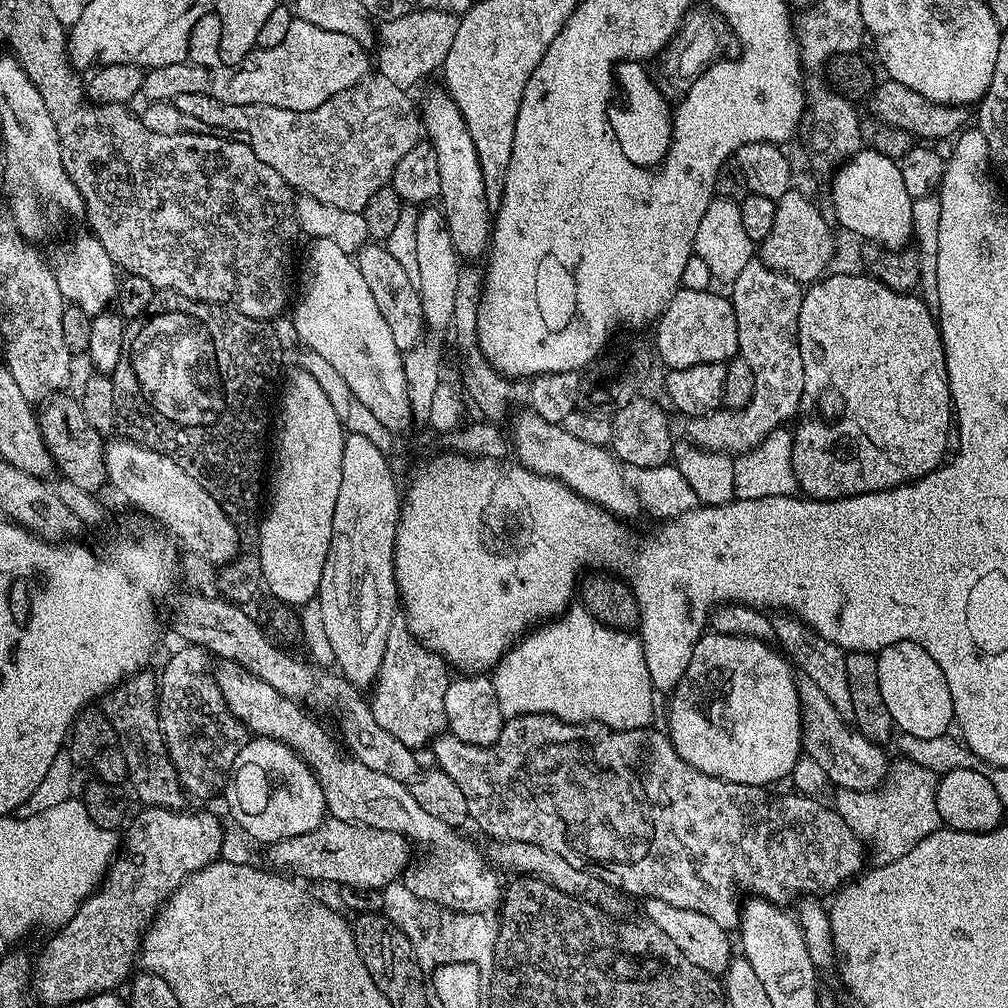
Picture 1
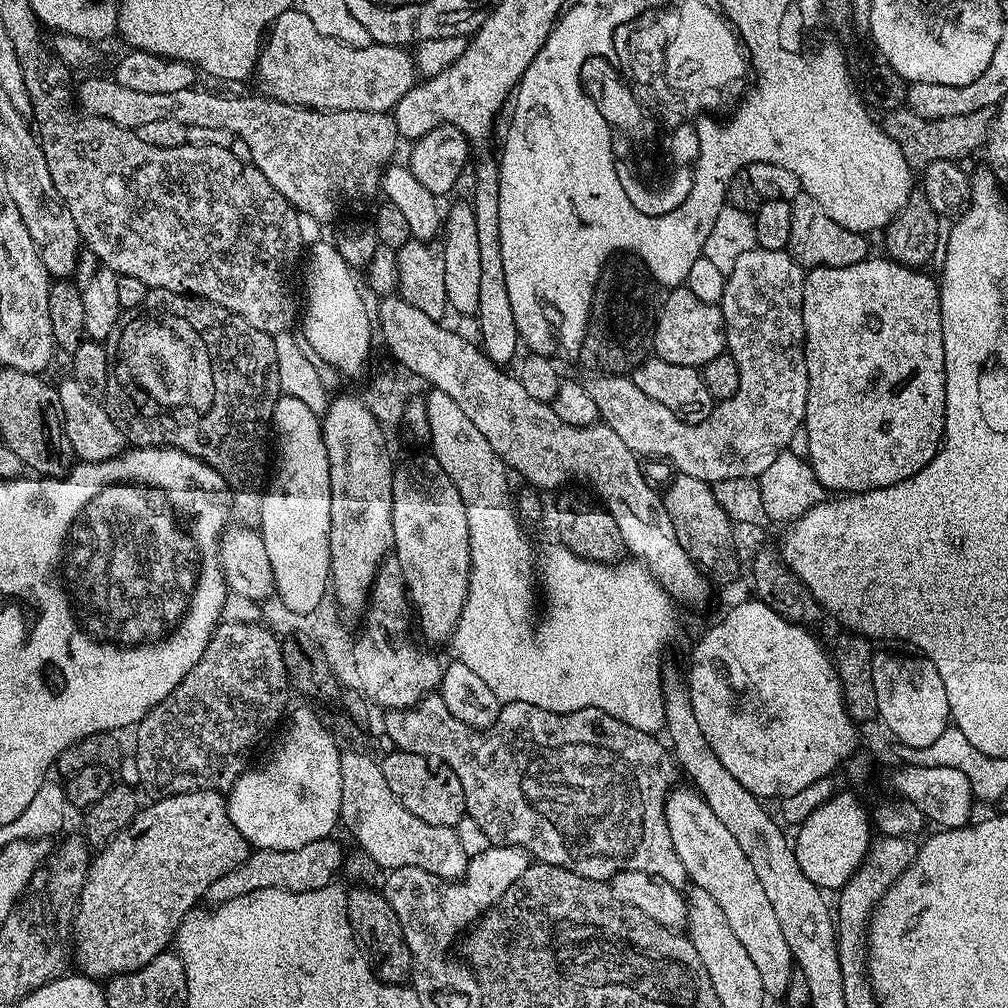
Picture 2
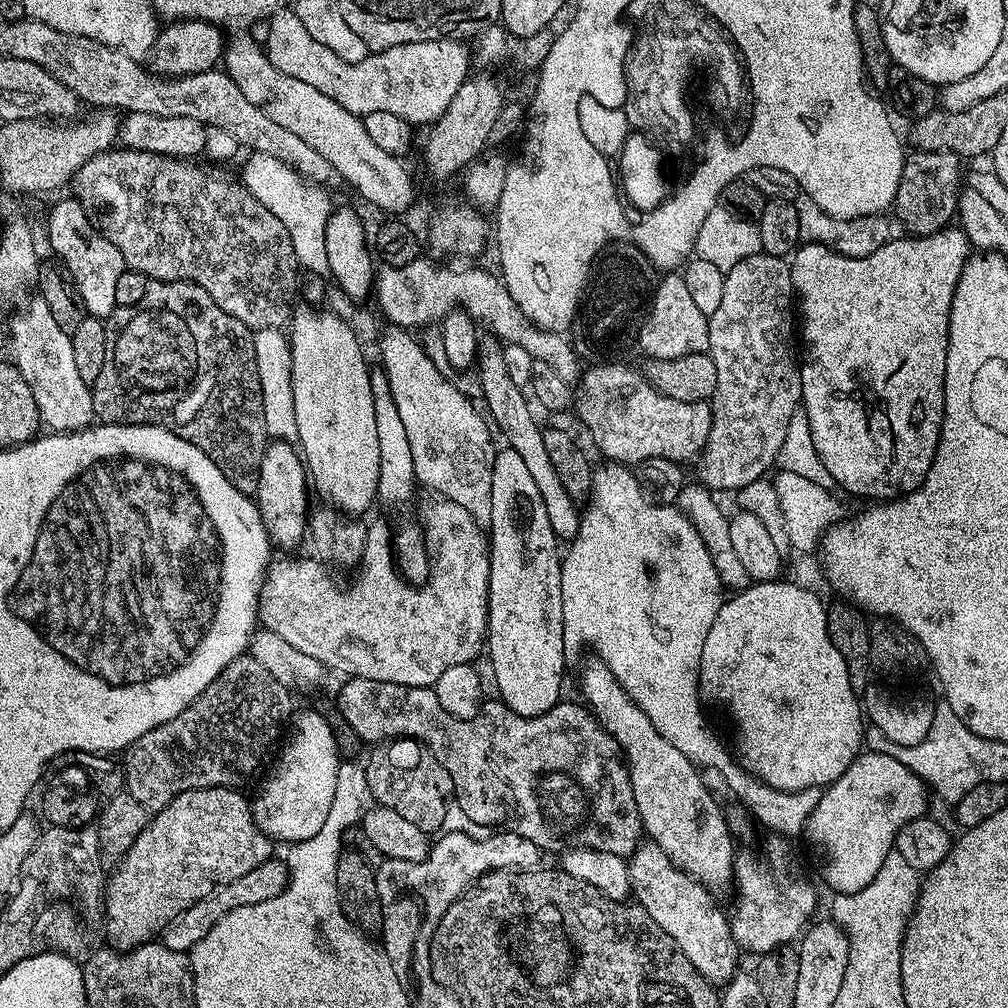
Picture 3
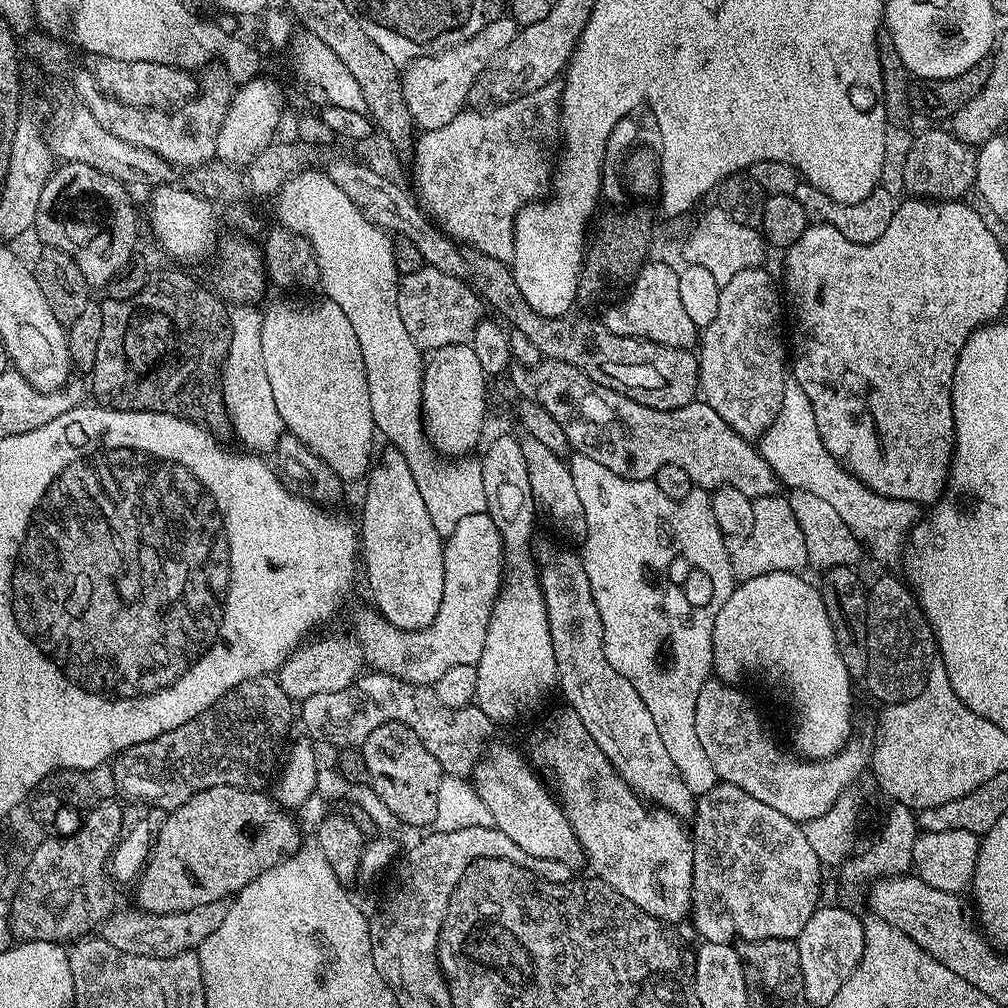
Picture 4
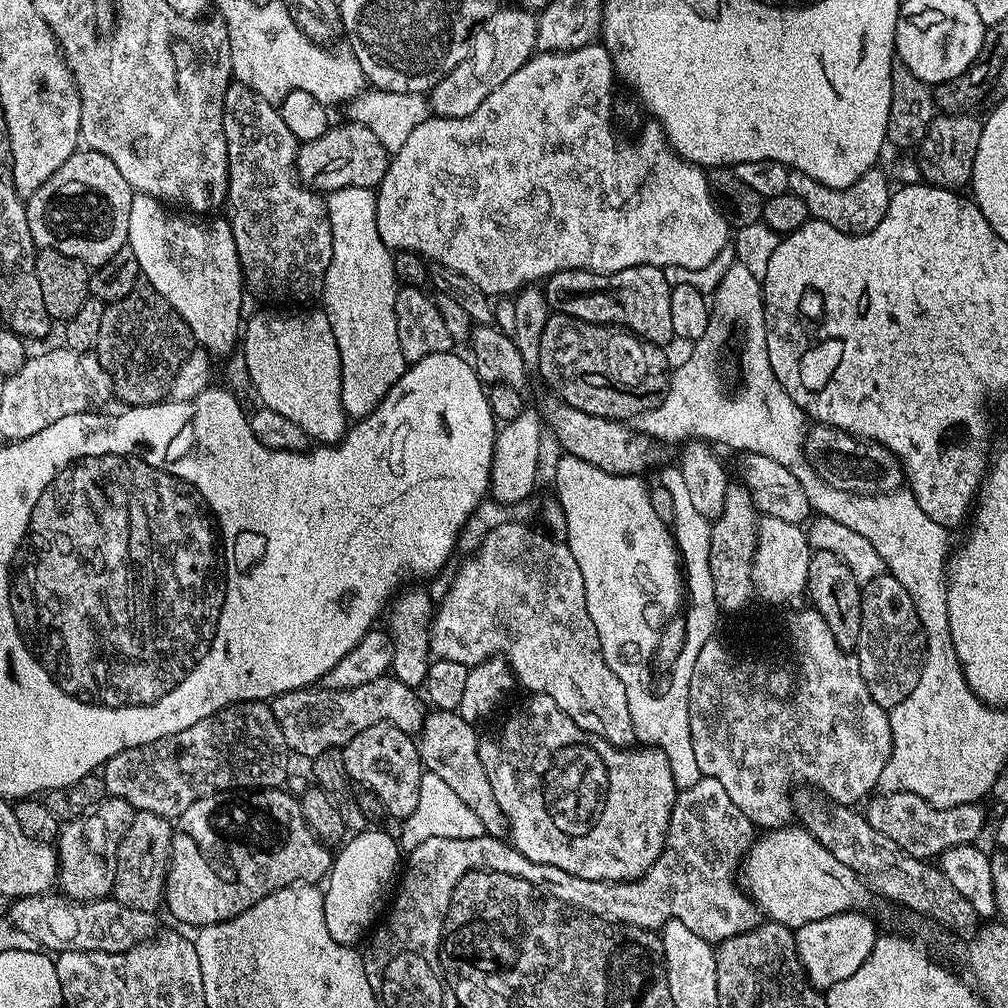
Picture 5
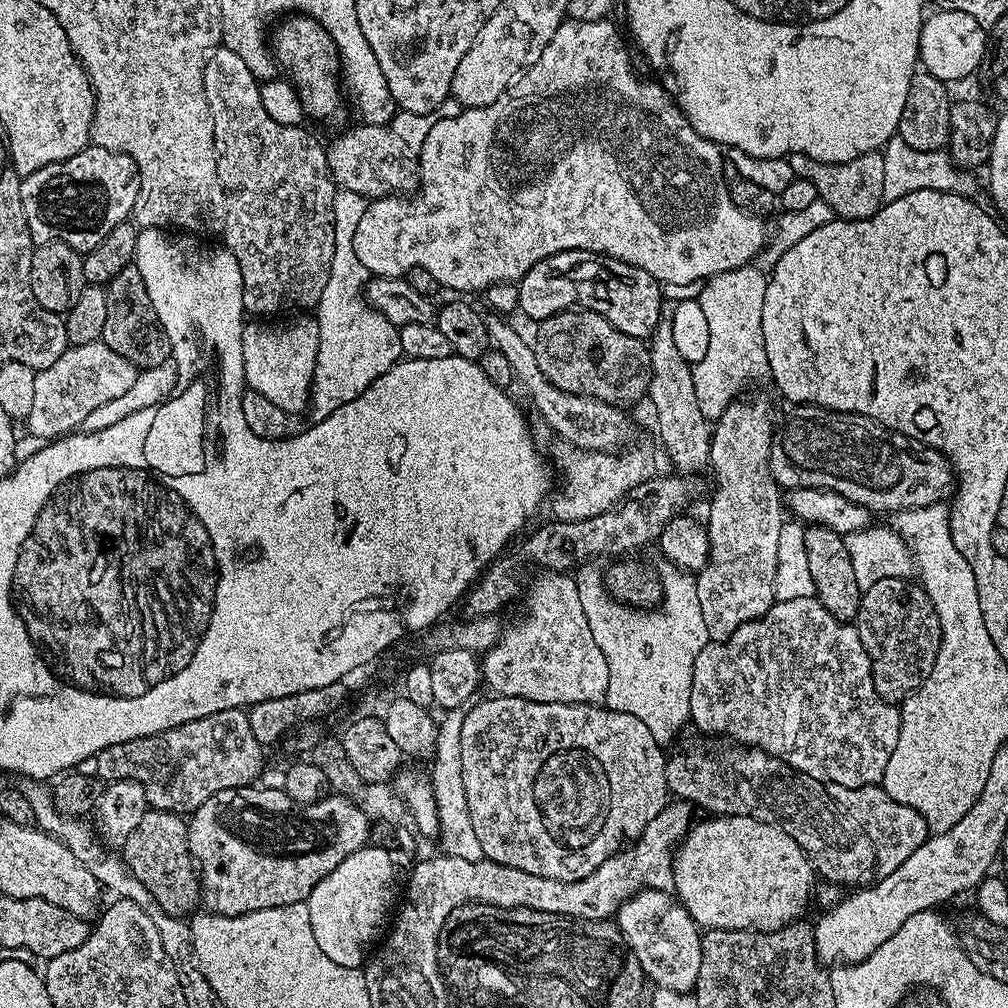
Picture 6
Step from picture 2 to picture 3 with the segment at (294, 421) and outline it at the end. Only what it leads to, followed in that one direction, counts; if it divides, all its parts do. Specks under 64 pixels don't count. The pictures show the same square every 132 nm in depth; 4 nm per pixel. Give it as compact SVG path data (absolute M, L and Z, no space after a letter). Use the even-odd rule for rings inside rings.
M288 442L269 443L264 450L254 499L260 509L264 528L268 531L268 539L277 549L296 548L300 539L305 539L309 531L308 488L310 492L310 477L301 453Z

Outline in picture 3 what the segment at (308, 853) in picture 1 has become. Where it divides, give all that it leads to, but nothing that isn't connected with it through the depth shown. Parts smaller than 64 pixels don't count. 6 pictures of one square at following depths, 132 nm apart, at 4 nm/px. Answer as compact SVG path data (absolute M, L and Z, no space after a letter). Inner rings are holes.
M273 858L254 866L254 870L249 870L247 874L242 874L242 878L234 878L234 882L229 884L219 884L213 892L206 894L198 902L194 902L188 908L183 908L181 912L165 926L162 933L162 942L170 950L175 952L191 953L192 947L206 934L210 934L212 927L226 915L230 910L238 906L258 906L258 902L266 902L288 887L288 865L283 859Z

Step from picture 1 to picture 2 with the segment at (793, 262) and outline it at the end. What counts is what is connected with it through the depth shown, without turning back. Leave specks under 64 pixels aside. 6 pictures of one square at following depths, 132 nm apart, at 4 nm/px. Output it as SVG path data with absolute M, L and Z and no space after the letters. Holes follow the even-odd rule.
M800 191L790 203L790 242L786 251L801 268L841 268L869 259L869 237L865 233L851 232L846 230L846 226L838 226L838 222L834 222L834 218L830 218L830 214L826 214L826 210L822 210L822 206L818 206L818 202L814 202L814 198L805 192Z

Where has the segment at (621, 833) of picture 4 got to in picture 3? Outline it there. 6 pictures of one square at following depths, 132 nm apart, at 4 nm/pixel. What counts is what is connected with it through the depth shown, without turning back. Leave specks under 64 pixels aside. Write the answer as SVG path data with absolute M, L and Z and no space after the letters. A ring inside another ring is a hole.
M644 842L637 847L628 860L628 873L632 879L632 890L640 907L650 914L670 938L690 958L690 962L714 986L723 986L737 975L736 955L738 949L732 937L732 925L729 917L716 905L703 884L688 876L662 849L651 842Z

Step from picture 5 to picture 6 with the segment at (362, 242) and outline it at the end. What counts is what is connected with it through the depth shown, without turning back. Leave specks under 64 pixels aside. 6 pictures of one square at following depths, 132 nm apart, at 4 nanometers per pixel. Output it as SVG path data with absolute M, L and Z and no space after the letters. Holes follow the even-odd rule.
M354 246L335 250L326 290L322 290L322 298L314 309L320 337L310 397L313 421L324 420L338 410L338 406L358 398L358 394L375 384L378 377L389 372L402 359L400 328L372 308L362 295L369 279L366 266L362 266L358 254L354 254Z

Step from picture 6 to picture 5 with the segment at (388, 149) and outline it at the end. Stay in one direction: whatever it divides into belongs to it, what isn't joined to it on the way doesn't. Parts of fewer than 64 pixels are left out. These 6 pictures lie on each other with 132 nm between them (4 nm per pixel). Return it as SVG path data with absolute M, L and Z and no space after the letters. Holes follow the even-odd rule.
M347 122L329 127L322 138L305 140L299 145L296 167L300 183L321 194L337 192L343 188L375 189L388 169L390 154L378 142L374 130L364 124Z

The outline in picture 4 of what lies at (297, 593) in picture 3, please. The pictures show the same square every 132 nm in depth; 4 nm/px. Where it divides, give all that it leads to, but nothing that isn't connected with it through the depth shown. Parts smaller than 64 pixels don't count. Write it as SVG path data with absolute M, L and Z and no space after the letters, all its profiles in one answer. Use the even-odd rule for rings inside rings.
M488 513L462 518L446 538L442 606L438 606L434 622L417 632L403 632L376 610L362 613L356 620L354 636L364 652L365 665L411 684L435 686L453 666L477 664L505 571L504 543Z

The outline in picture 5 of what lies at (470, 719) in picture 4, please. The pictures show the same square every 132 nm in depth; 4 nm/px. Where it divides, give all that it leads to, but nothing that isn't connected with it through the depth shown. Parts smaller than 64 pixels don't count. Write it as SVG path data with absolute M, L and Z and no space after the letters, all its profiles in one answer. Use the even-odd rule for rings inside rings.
M391 674L379 676L374 678L374 682L366 682L353 688L296 688L275 697L271 705L289 749L295 755L297 752L307 758L318 756L328 748L343 749L345 744L362 734L366 726L389 723L398 726L403 732L419 733L426 715L426 704L421 693Z

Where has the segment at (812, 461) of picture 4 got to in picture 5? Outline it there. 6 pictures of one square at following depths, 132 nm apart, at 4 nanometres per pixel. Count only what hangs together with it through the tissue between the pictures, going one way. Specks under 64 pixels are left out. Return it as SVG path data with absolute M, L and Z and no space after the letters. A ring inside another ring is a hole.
M734 262L728 268L727 274L716 286L716 291L710 300L710 323L706 334L691 345L693 356L680 364L680 369L673 371L670 376L668 391L660 403L649 412L642 412L635 417L634 424L641 432L648 433L654 440L685 441L687 438L703 438L713 445L725 444L728 448L741 448L744 454L762 454L766 458L774 458L774 462L782 462L798 482L802 482L802 490L810 498L813 513L828 518L834 522L842 522L842 526L850 526L850 530L862 534L878 550L884 560L885 569L892 574L909 591L916 600L918 614L927 614L931 610L930 598L935 596L947 597L950 592L950 548L948 552L948 536L944 525L934 522L922 506L918 506L915 496L907 491L877 492L865 494L862 492L848 492L845 488L836 488L828 481L808 458L806 441L808 438L809 421L806 419L804 409L796 405L796 400L786 394L774 370L770 366L766 334L764 329L764 297L762 295L761 277L750 274L746 266ZM735 324L744 324L744 385L731 396L724 385L724 376L720 373L720 364L716 355L720 347L728 340Z

